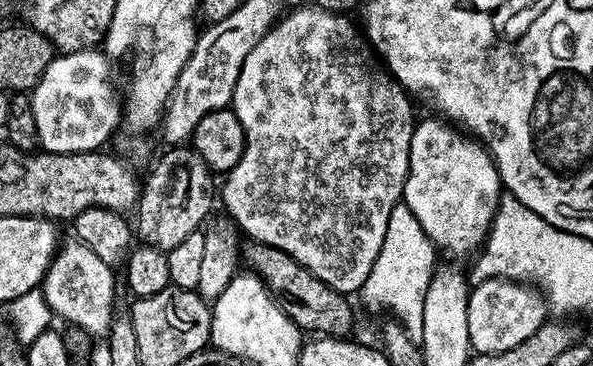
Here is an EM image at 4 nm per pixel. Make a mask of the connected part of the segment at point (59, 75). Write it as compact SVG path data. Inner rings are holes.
M86 49L57 55L49 64L44 76L31 92L36 128L41 149L52 153L93 152L103 144L122 120L122 104L112 86L112 64L109 57L99 49Z

